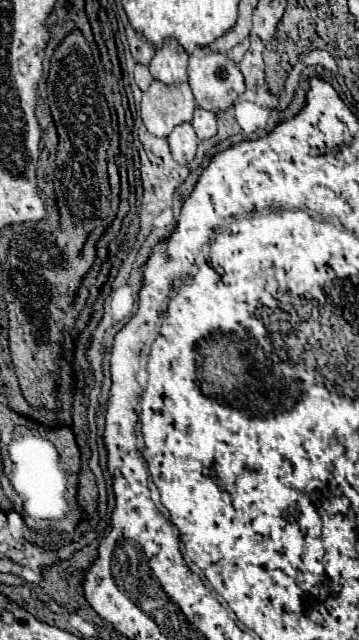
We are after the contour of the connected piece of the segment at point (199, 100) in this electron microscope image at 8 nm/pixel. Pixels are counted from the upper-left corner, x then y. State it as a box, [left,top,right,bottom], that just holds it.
[188,57,244,111]

